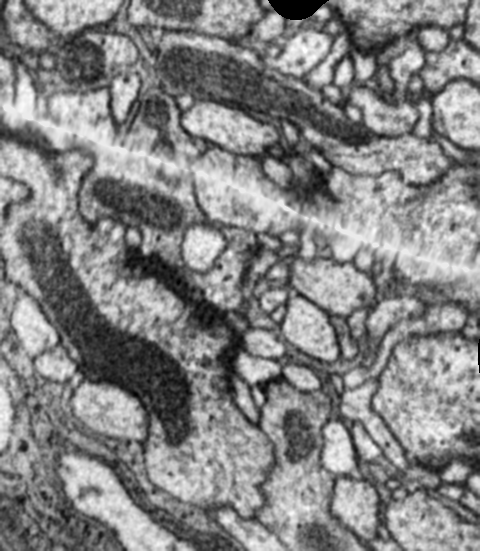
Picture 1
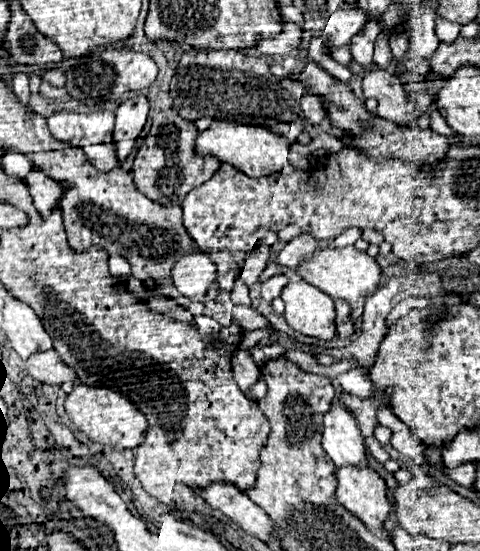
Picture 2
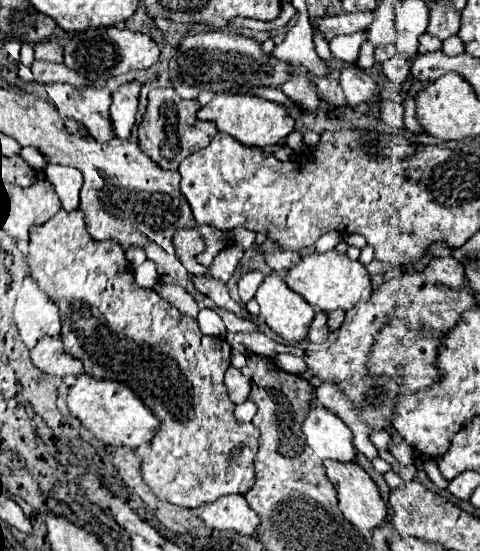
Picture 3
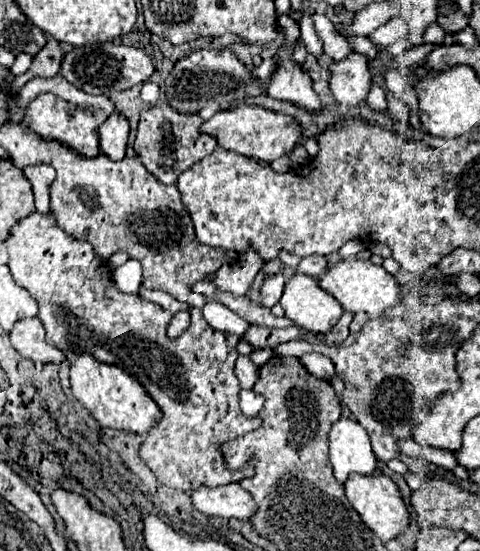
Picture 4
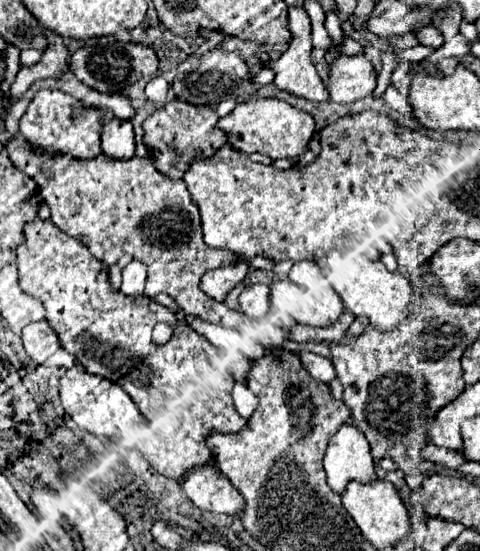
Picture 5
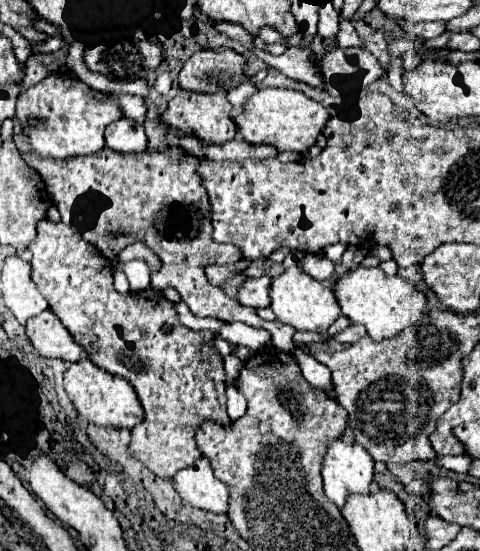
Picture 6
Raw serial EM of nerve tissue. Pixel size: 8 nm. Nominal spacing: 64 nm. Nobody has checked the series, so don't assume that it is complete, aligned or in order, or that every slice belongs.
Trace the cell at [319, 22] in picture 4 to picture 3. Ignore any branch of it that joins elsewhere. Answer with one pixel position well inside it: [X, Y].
[346, 48]

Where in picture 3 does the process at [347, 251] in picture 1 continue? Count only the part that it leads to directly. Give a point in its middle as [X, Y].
[330, 240]

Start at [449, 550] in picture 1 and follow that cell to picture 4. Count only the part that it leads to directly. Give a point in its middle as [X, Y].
[439, 504]

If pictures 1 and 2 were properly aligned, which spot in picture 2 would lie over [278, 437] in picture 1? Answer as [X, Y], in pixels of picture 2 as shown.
[279, 423]

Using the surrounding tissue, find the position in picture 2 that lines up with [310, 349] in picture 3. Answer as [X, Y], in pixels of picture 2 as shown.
[334, 342]

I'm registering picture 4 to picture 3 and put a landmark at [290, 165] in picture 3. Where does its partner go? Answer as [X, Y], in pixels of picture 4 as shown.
[289, 180]

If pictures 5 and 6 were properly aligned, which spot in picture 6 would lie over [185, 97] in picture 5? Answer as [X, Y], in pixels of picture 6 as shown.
[191, 92]

